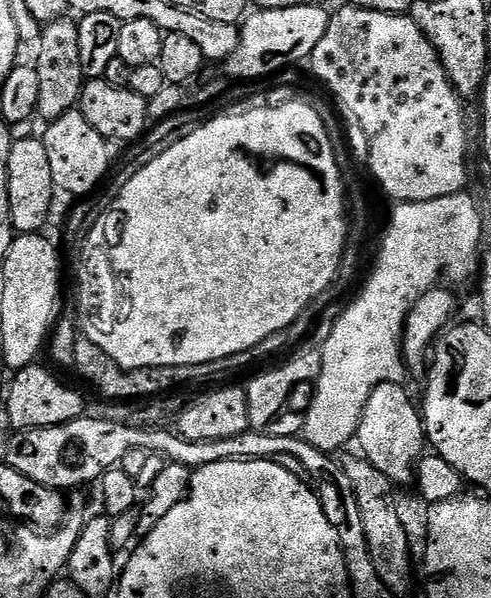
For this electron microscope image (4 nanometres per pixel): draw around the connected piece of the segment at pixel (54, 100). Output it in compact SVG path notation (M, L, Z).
M63 17L45 24L38 39L38 56L32 59L36 77L40 77L40 97L38 98L37 118L43 121L59 119L64 113L75 110L84 84L80 65L80 33L78 23Z

